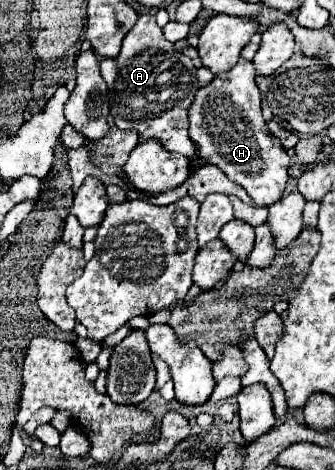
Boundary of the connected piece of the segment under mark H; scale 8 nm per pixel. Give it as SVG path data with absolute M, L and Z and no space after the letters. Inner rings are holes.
M241 58L227 74L213 76L207 86L199 88L189 108L189 136L199 146L199 156L243 186L255 204L271 206L281 198L291 158L261 116L261 92L255 84L253 62Z

